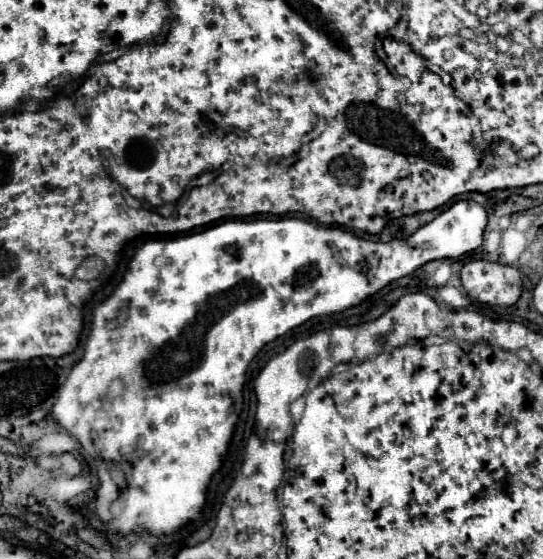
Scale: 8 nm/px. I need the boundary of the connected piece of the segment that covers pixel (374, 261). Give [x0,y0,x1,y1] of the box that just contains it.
[53,199,487,535]

